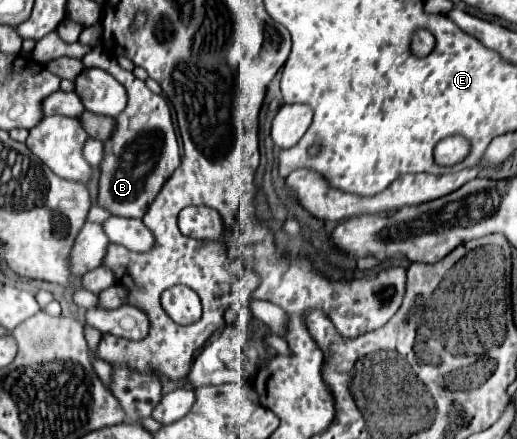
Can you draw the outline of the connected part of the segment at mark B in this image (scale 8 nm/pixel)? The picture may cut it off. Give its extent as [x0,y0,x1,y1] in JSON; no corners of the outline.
[84,46,180,218]

